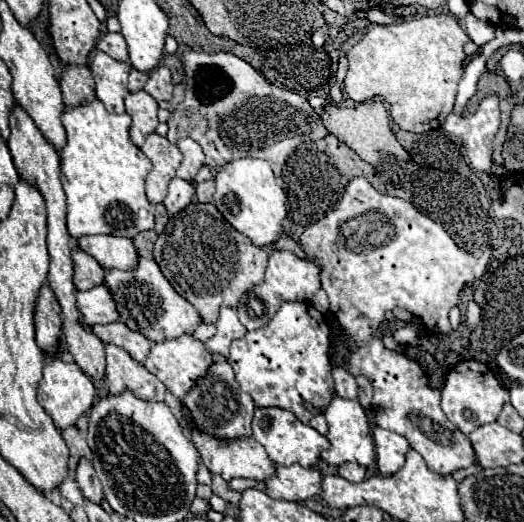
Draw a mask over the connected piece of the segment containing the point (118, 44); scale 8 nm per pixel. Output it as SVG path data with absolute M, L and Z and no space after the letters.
M105 32L101 34L99 42L97 42L97 48L111 54L113 58L121 60L121 62L129 62L127 58L127 44L125 44L125 38L117 32Z

